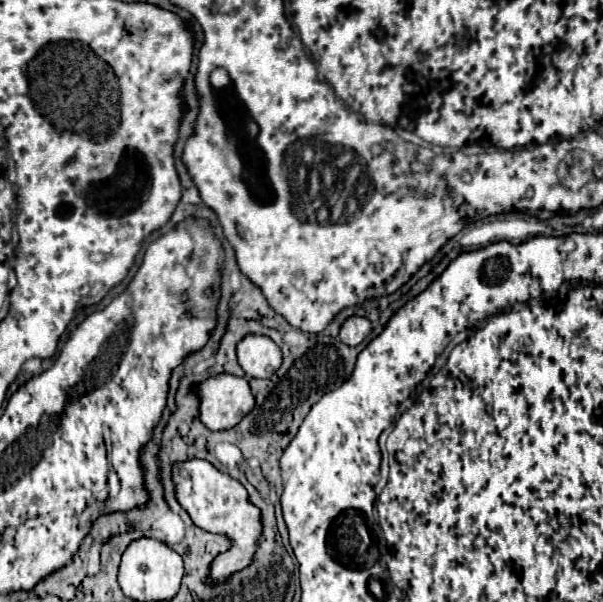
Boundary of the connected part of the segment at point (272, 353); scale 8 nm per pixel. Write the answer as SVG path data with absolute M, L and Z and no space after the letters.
M247 333L237 343L237 361L245 377L271 377L281 365L281 349L265 335Z

